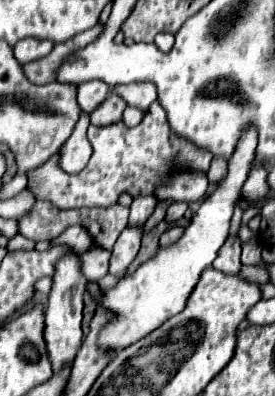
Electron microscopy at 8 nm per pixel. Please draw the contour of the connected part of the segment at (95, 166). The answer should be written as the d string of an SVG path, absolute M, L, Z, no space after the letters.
M158 101L146 111L140 125L126 127L122 121L114 125L88 127L88 139L93 153L87 167L79 174L68 175L60 167L60 151L54 153L46 163L28 171L28 189L40 201L50 201L58 209L80 209L80 207L110 207L118 203L122 193L132 197L154 195L156 187L170 179L176 171L200 171L208 173L212 155L192 147L186 139L174 135L168 127L168 119Z

